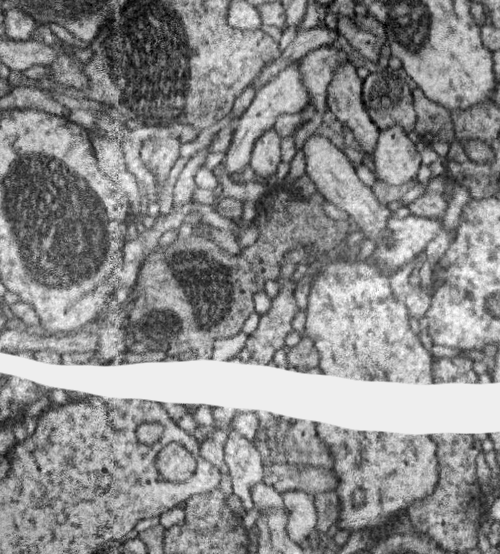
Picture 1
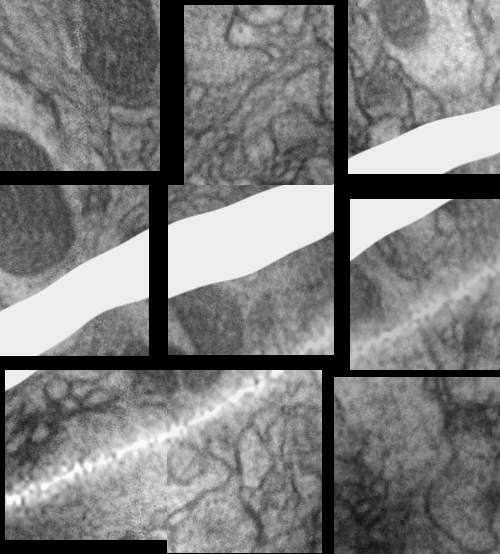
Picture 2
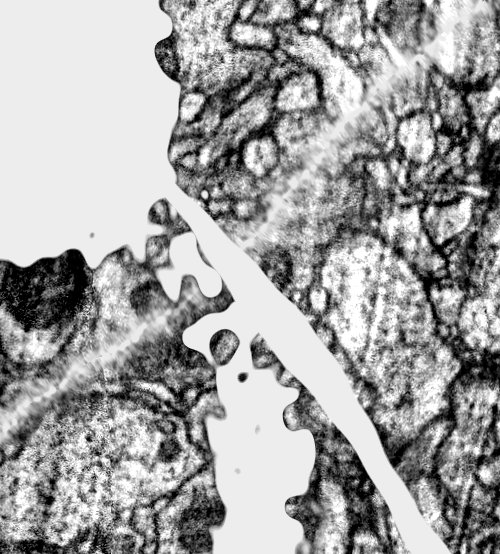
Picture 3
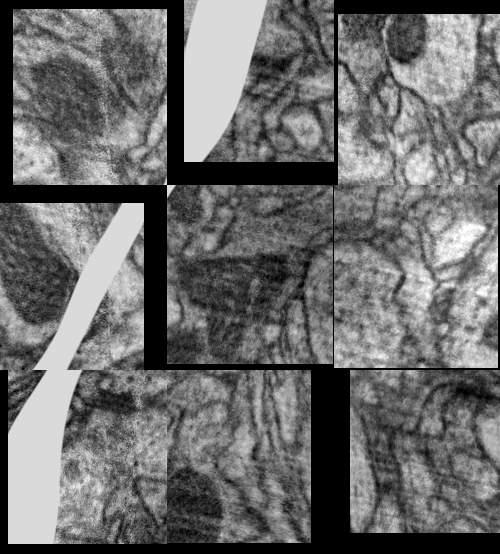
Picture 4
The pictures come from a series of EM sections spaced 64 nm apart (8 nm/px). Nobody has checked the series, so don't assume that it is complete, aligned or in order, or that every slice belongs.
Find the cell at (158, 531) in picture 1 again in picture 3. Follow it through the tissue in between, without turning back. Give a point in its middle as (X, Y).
(144, 517)

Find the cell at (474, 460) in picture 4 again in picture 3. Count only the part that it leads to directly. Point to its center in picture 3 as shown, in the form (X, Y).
(491, 473)

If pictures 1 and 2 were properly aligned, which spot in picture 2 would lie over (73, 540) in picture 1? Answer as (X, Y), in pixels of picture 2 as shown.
(101, 526)

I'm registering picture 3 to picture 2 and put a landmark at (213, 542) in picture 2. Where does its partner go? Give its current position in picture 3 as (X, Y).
(202, 528)

